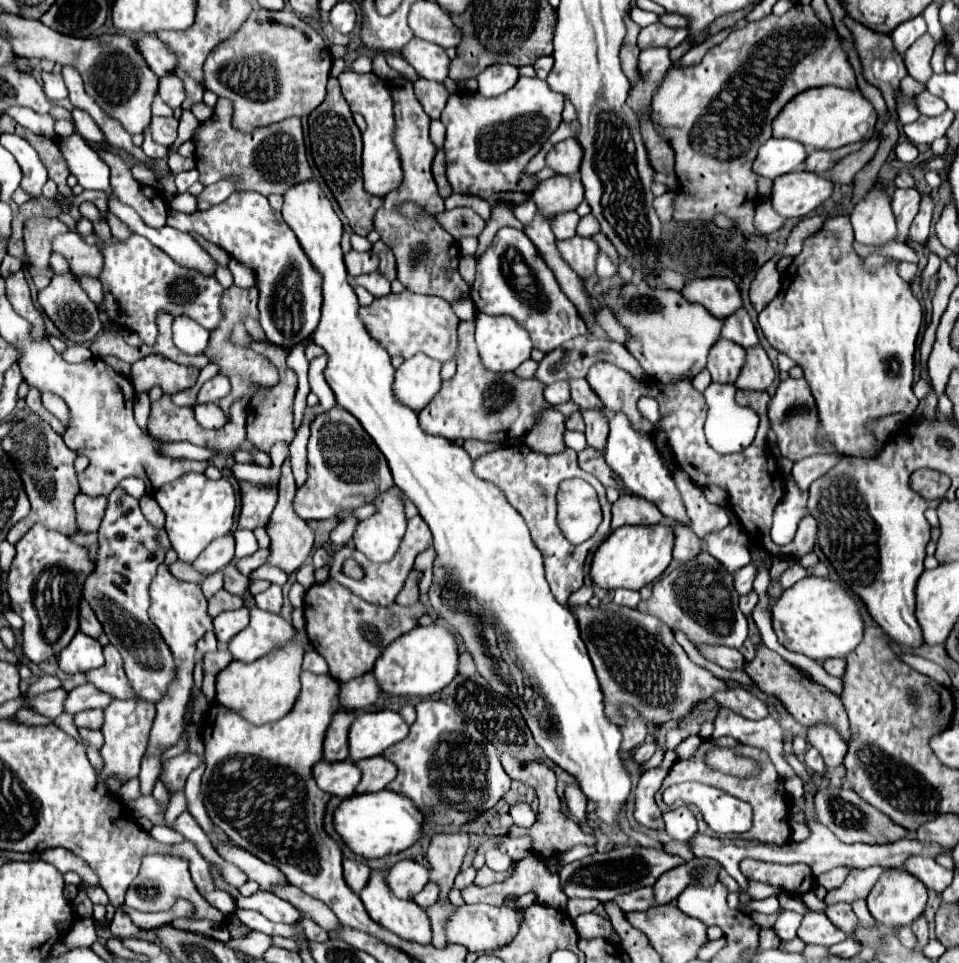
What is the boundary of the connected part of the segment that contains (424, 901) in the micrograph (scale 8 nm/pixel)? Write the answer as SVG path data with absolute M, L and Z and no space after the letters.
M429 882L415 898L413 898L421 908L429 908L431 904L435 904L435 900L439 900L439 886L435 882Z

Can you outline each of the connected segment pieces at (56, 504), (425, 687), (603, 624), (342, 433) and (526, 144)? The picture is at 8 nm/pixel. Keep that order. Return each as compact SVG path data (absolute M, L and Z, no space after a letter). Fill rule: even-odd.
M29 414L25 420L17 422L13 426L13 430L1 440L5 452L11 456L31 502L31 512L19 520L11 530L7 540L11 544L19 542L21 536L37 522L43 522L45 526L59 530L65 536L73 536L79 532L77 520L75 520L75 508L73 508L73 500L79 492L79 482L77 482L77 472L73 468L73 462L77 458L75 452L71 452L65 442L63 436L53 432L49 424L45 424L43 420L39 420L37 416Z
M443 624L415 626L411 632L387 646L387 650L377 660L373 674L383 690L393 696L429 696L441 692L457 676L459 644L459 636L451 634L451 630Z
M569 606L569 610L579 622L581 638L601 682L607 714L615 724L619 722L619 728L623 728L623 752L635 750L643 744L647 724L663 724L669 718L681 718L695 702L725 688L721 678L713 676L685 654L685 650L675 642L671 628L657 616L637 612L637 608L627 606L621 606L621 612L579 612L575 606ZM619 704L633 706L639 712L639 718L627 720L623 712L619 712Z
M335 406L319 414L311 424L307 480L297 488L293 508L303 520L327 520L341 512L353 512L367 502L375 502L381 492L393 486L391 470L371 436L347 410Z
M519 76L517 84L497 98L477 94L449 96L441 122L447 128L447 180L453 192L475 194L489 204L507 200L513 206L529 198L533 178L523 170L561 124L563 100L545 80L525 76Z

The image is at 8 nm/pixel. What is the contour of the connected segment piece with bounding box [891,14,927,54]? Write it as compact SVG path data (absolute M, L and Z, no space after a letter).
M919 14L917 18L913 18L913 20L907 20L907 22L903 22L903 24L899 24L897 28L895 28L895 34L891 32L891 40L893 40L893 36L895 36L895 50L899 52L899 54L905 54L905 50L919 38L919 36L923 36L927 32L927 22L925 22L925 18Z

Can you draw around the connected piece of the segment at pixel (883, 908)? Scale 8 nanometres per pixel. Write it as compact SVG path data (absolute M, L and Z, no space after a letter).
M901 868L885 870L883 876L873 886L871 894L867 896L867 908L869 908L871 916L879 922L879 926L883 926L887 930L899 930L899 928L911 926L923 914L925 906L927 906L925 884L915 880L915 876L911 876L909 872L905 872Z

